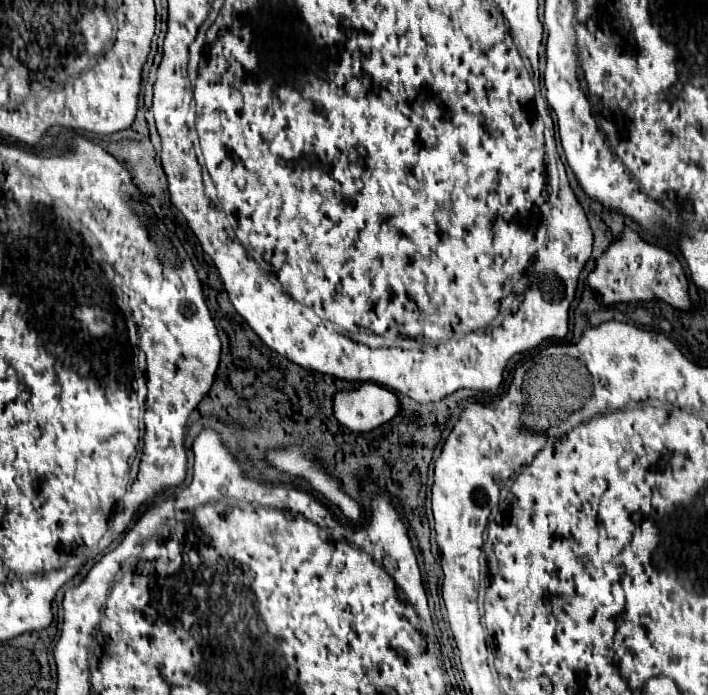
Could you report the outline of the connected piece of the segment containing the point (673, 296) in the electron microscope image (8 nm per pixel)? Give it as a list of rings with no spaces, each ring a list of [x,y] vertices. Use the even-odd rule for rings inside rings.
[[[625,230],[621,234],[621,238],[615,244],[611,244],[611,248],[597,260],[597,266],[589,274],[587,284],[593,290],[595,298],[601,300],[601,304],[605,304],[605,306],[617,304],[617,302],[661,298],[661,300],[669,302],[673,308],[691,310],[691,300],[687,294],[689,284],[687,284],[685,272],[681,270],[679,260],[663,248],[643,242],[631,230]]]

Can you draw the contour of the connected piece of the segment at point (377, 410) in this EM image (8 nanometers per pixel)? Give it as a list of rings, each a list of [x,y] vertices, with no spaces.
[[[363,384],[359,390],[335,394],[335,416],[351,430],[367,432],[401,414],[397,394],[377,384]]]

